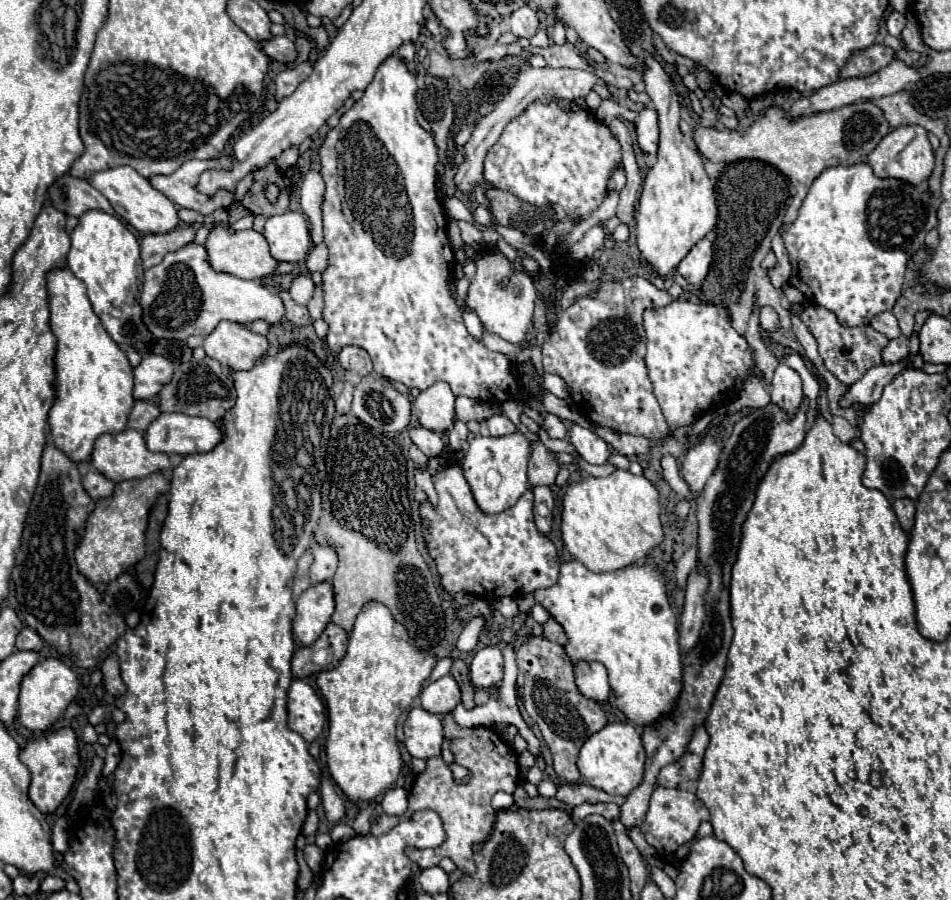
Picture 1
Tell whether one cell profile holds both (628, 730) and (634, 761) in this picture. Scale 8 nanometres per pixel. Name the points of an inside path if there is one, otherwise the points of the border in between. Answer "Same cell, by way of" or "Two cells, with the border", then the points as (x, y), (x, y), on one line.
Same cell, by way of (628, 752)

